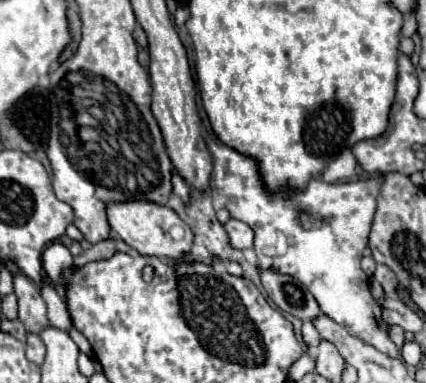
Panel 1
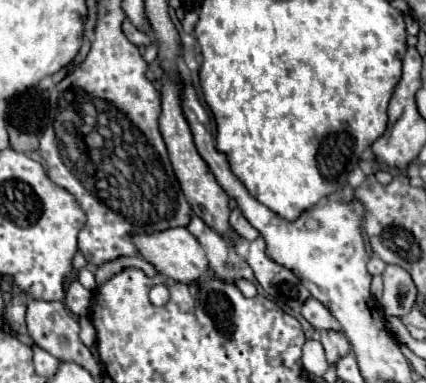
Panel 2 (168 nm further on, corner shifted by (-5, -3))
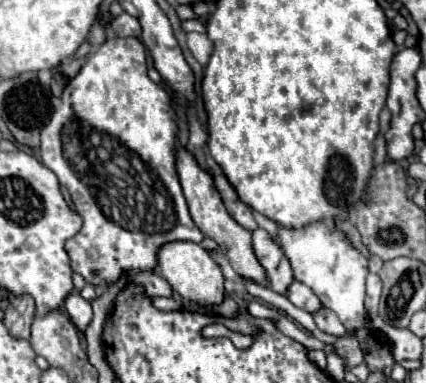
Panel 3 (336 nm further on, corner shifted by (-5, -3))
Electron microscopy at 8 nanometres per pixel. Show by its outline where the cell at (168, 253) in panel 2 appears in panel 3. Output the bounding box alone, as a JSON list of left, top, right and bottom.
[159,242,225,306]

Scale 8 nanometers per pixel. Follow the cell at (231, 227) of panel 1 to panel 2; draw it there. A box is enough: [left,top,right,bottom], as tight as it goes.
[229,210,259,242]

